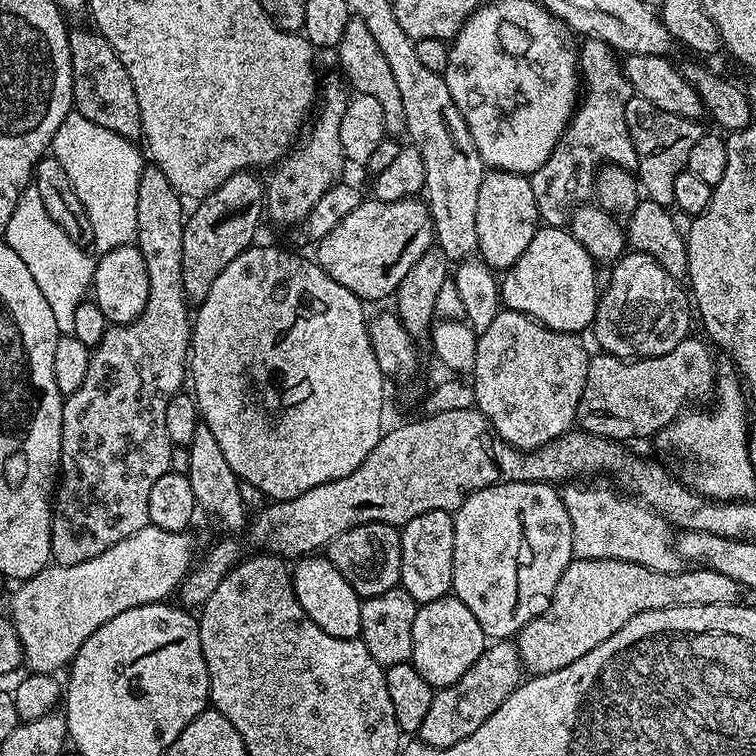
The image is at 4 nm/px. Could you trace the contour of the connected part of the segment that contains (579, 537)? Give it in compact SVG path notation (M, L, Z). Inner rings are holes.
M596 482L585 484L588 485L583 488L583 483L569 483L562 492L570 514L575 559L621 560L641 564L650 570L677 571L678 557L672 549L674 536L667 521L639 500L618 494L615 487L599 488Z

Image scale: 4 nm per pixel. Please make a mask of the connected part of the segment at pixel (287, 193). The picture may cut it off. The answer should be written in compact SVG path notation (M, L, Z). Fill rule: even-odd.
M339 75L336 76L330 77L325 84L323 81L318 107L307 129L308 137L306 132L294 150L289 151L288 155L271 169L272 177L267 177L263 207L266 209L267 219L269 216L276 224L299 225L301 220L307 218L318 198L322 198L322 194L326 194L326 190L330 190L330 186L343 177L340 175L343 174L344 168L346 169L346 161L342 154L342 141L338 139L338 129L348 105L350 92L345 81Z

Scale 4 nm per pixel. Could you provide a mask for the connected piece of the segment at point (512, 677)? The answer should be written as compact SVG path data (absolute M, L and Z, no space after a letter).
M511 639L498 640L489 643L485 647L483 654L450 686L439 689L433 695L430 702L430 710L426 713L426 718L422 721L418 733L418 739L426 746L435 748L449 748L454 746L454 742L462 742L462 738L470 738L506 698L522 682L522 665L520 663L520 652L516 649L515 643Z

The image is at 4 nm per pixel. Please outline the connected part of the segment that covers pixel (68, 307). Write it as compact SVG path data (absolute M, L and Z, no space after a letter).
M35 186L25 188L20 195L18 206L14 206L14 214L10 214L10 222L2 233L2 240L14 250L14 254L18 254L18 258L22 258L22 262L26 262L26 270L30 270L34 282L38 282L38 290L42 290L46 302L50 302L58 330L61 334L71 333L74 310L78 310L92 287L94 260L61 230L46 206L42 206L42 198L38 198Z

